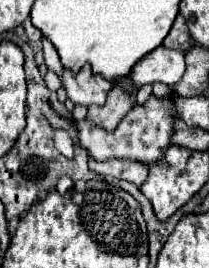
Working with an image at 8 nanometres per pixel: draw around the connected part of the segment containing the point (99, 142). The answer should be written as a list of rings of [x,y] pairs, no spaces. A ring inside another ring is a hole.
[[[169,94],[169,98],[151,96],[145,104],[135,104],[113,132],[105,132],[99,126],[91,126],[87,120],[77,122],[75,126],[79,130],[79,144],[85,150],[89,150],[89,154],[97,162],[117,158],[117,160],[133,160],[133,162],[139,162],[139,164],[145,164],[147,168],[151,168],[155,162],[163,160],[167,148],[171,146],[175,120],[179,120],[179,114],[175,110],[175,98],[177,98],[177,94]]]

